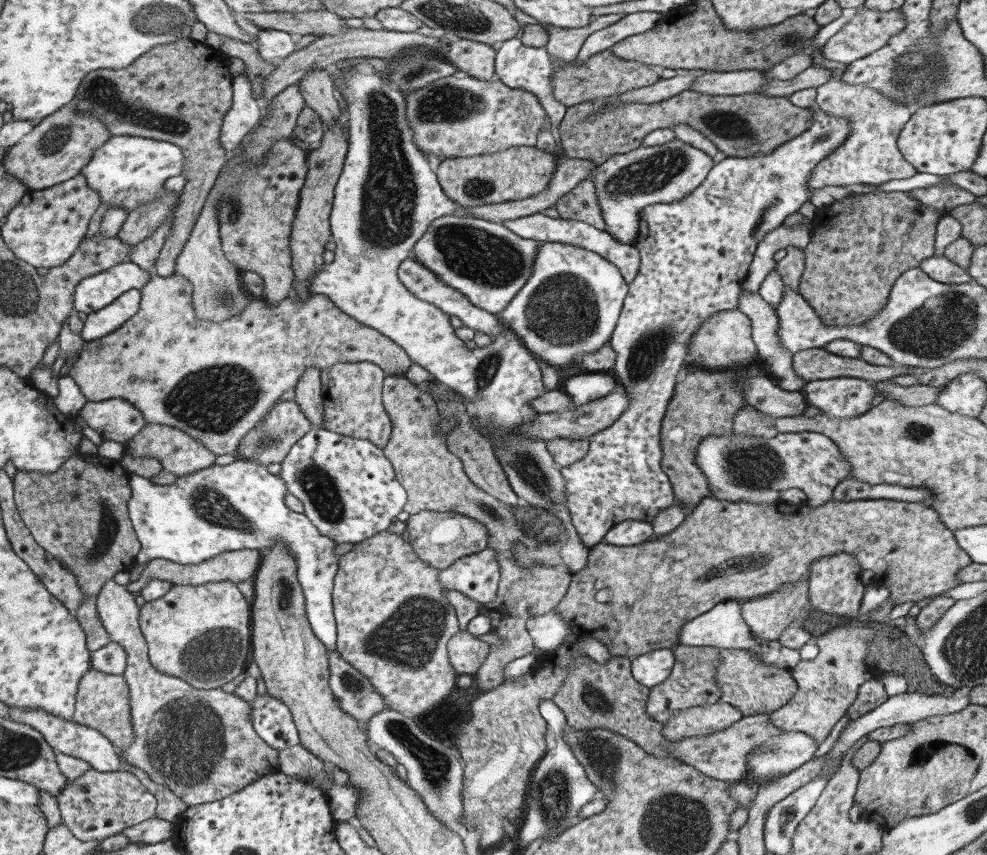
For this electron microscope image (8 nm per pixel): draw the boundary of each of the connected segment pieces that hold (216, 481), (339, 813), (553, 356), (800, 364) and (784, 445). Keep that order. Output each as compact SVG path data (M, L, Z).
M237 459L225 466L209 466L186 476L175 478L171 484L153 484L149 479L131 481L131 493L127 501L127 513L132 529L140 542L140 549L129 568L145 566L150 560L171 560L179 565L195 565L222 552L243 548L263 552L276 540L282 540L286 550L297 564L297 581L304 596L304 611L313 634L326 646L327 652L335 649L336 624L332 611L333 577L337 573L339 555L333 553L336 542L323 536L303 514L289 510L284 498L288 491L279 476L273 476L266 468L250 461Z
M349 784L337 785L324 791L332 819L336 823L355 820L360 790Z
M540 241L533 264L527 282L496 316L501 326L507 327L521 339L529 353L535 354L556 370L569 368L583 355L594 353L610 337L628 284L625 284L618 268L602 256L572 244Z
M822 347L797 351L792 357L793 370L806 382L835 377L858 377L870 381L888 381L894 376L918 376L923 368L901 364L877 366L857 358L845 358L827 352Z
M795 432L777 434L771 438L755 436L729 436L703 437L695 450L695 466L707 479L708 489L711 491L711 498L721 501L737 503L780 503L779 491L787 488L798 488L806 497L807 507L815 509L827 503L831 499L833 488L849 475L849 464L843 458L839 448L827 438L813 432Z

